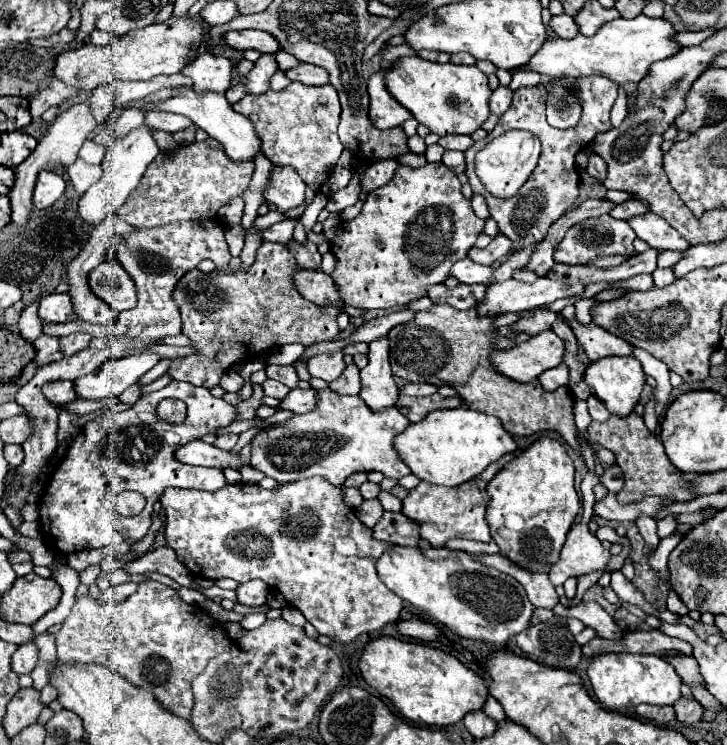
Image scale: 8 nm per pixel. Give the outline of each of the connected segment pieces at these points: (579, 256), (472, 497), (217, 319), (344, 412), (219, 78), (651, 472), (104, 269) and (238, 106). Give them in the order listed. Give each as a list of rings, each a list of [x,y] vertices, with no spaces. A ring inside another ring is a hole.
[[[604,214],[600,218],[588,218],[580,224],[574,224],[566,232],[564,240],[556,246],[554,260],[576,266],[576,264],[586,264],[586,262],[594,260],[596,256],[604,256],[604,254],[632,254],[634,252],[634,246],[632,246],[634,240],[636,240],[636,234],[624,220],[616,220],[608,214]]]
[[[516,454],[502,456],[498,462],[492,462],[480,478],[474,478],[472,482],[466,482],[464,486],[456,488],[444,488],[428,482],[420,482],[410,494],[402,500],[402,512],[420,524],[420,536],[432,544],[432,548],[442,548],[450,538],[468,538],[468,540],[478,540],[478,542],[490,542],[490,528],[486,524],[484,512],[488,504],[488,494],[486,494],[486,484],[494,478],[494,474],[504,468],[504,462],[510,462]]]
[[[262,242],[256,252],[256,262],[248,272],[240,268],[240,260],[232,258],[224,274],[202,274],[190,270],[176,288],[176,304],[182,310],[184,334],[198,348],[196,356],[174,360],[168,374],[174,380],[184,380],[194,386],[214,388],[222,374],[240,360],[254,360],[258,354],[284,344],[304,344],[334,340],[338,336],[334,306],[316,306],[300,296],[293,284],[296,258],[288,246],[278,242]]]
[[[324,388],[318,392],[316,410],[294,416],[284,424],[264,428],[254,436],[250,464],[280,484],[324,476],[334,486],[342,486],[350,474],[372,470],[400,480],[410,474],[410,468],[396,452],[394,438],[402,434],[408,424],[408,418],[404,418],[396,406],[374,412],[360,396],[340,396]]]
[[[210,52],[200,54],[194,62],[184,66],[182,74],[194,80],[194,90],[216,90],[226,92],[230,88],[230,76],[234,64],[224,56],[214,56]]]
[[[636,412],[628,418],[616,418],[612,416],[608,422],[598,424],[592,422],[588,426],[588,436],[590,440],[598,442],[602,448],[608,448],[614,452],[618,466],[624,472],[624,488],[618,492],[618,500],[628,504],[628,502],[636,502],[642,500],[646,496],[662,496],[662,498],[676,498],[676,500],[692,500],[696,494],[692,494],[690,490],[684,490],[684,486],[688,486],[688,480],[682,478],[682,472],[676,470],[666,452],[664,446],[658,442],[658,438],[646,428],[644,418],[638,416]]]
[[[104,260],[92,270],[92,274],[88,274],[88,284],[98,298],[118,312],[130,310],[138,302],[136,284],[120,264]]]
[[[290,82],[288,88],[274,92],[268,90],[260,96],[244,96],[232,108],[246,116],[260,138],[262,152],[272,164],[294,166],[300,178],[316,192],[326,178],[326,168],[336,164],[344,146],[338,140],[336,128],[340,122],[340,102],[332,84],[306,86]]]

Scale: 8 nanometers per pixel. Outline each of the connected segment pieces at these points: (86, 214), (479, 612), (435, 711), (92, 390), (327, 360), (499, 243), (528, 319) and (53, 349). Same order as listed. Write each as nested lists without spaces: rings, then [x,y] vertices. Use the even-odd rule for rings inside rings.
[[[146,124],[134,128],[128,136],[118,138],[116,144],[114,144],[110,150],[106,150],[106,156],[104,156],[104,162],[102,162],[102,166],[104,166],[104,176],[102,176],[102,180],[96,182],[94,186],[90,186],[90,188],[82,194],[82,198],[80,198],[80,202],[78,202],[78,212],[80,212],[80,216],[82,216],[86,222],[90,222],[90,224],[98,224],[98,222],[102,222],[108,214],[114,214],[114,212],[126,202],[126,198],[132,194],[132,190],[140,184],[140,180],[142,180],[142,176],[144,176],[148,164],[150,164],[150,162],[154,160],[154,156],[158,156],[158,154],[160,154],[160,148],[158,148],[158,144],[156,144],[156,140],[154,140],[154,128],[150,128],[150,126],[146,126]]]
[[[392,546],[376,564],[380,580],[402,600],[416,606],[422,616],[448,628],[460,638],[504,646],[508,640],[530,628],[534,606],[516,578],[482,566],[466,552],[456,552],[446,560],[424,560],[418,548]]]
[[[380,636],[364,648],[358,666],[364,680],[392,700],[404,718],[424,726],[458,724],[468,712],[482,710],[488,698],[488,686],[476,672],[466,668],[452,654],[418,642]]]
[[[140,352],[118,360],[108,360],[100,370],[74,380],[74,390],[84,400],[100,400],[120,396],[128,386],[136,384],[150,368],[162,360],[156,352]]]
[[[324,352],[324,354],[316,354],[308,360],[308,372],[326,382],[336,380],[342,374],[344,366],[346,364],[342,360],[342,352]]]
[[[498,234],[496,238],[492,238],[490,246],[484,248],[484,250],[478,250],[478,248],[472,248],[468,252],[468,258],[472,258],[474,262],[480,262],[480,264],[486,264],[486,266],[492,266],[494,262],[498,262],[502,256],[510,254],[512,250],[512,240],[504,234]]]
[[[536,308],[534,316],[524,316],[520,318],[516,324],[514,324],[514,330],[518,332],[526,332],[526,334],[538,334],[542,330],[548,330],[550,324],[558,318],[558,314],[550,312],[550,310],[544,310],[544,308]]]
[[[40,334],[34,340],[34,346],[38,350],[38,356],[34,358],[34,362],[38,362],[40,366],[50,364],[50,362],[58,362],[60,358],[64,358],[62,350],[60,350],[60,338],[58,336],[48,336],[48,334]]]

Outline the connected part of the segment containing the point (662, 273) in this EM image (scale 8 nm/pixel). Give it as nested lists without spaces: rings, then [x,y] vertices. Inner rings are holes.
[[[656,268],[656,270],[652,272],[652,276],[654,276],[654,284],[656,284],[658,288],[664,288],[664,286],[668,286],[668,284],[672,284],[672,282],[678,280],[672,268],[664,268],[664,270],[662,270],[662,268]]]

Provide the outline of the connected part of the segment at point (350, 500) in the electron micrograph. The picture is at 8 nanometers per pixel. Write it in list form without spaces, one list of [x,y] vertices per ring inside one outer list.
[[[344,488],[344,494],[346,494],[346,496],[344,496],[346,504],[348,504],[350,508],[354,508],[354,510],[364,502],[364,498],[360,496],[360,492],[358,492],[356,488]]]

